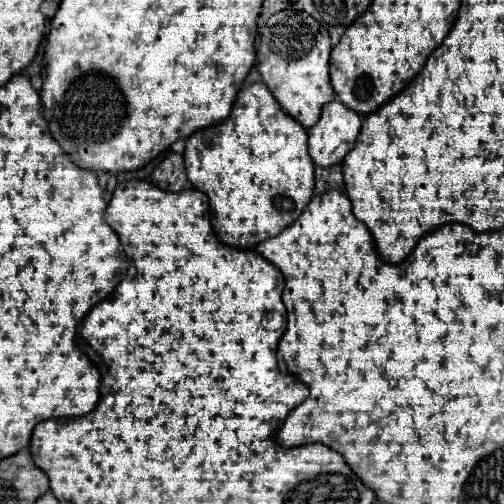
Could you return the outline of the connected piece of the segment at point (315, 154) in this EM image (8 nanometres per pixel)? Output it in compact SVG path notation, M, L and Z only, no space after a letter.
M332 101L322 109L320 121L308 131L308 151L316 165L332 167L354 147L362 119L358 113Z

